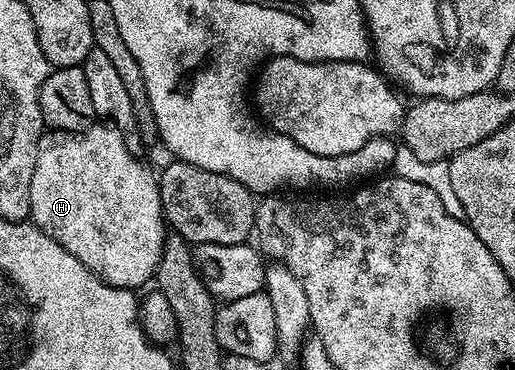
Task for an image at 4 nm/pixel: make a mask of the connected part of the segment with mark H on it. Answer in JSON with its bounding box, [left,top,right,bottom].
[29,124,169,291]

